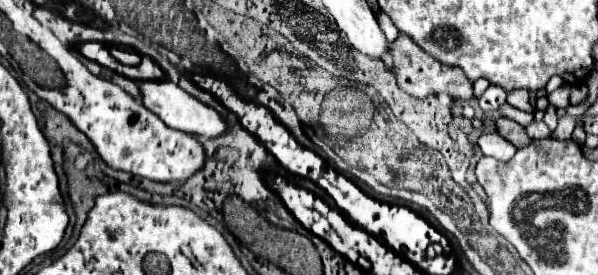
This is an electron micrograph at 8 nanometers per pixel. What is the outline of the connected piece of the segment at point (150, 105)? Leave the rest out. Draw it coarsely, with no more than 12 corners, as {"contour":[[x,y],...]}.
{"contour":[[140,82],[166,126],[220,138],[232,122],[174,82]]}

